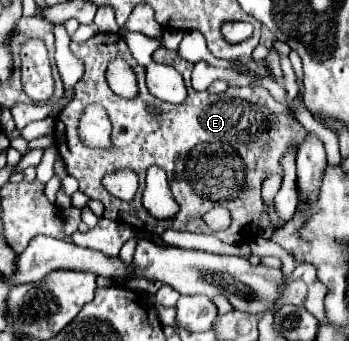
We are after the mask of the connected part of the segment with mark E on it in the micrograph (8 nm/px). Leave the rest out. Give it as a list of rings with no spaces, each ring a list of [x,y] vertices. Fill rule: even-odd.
[[[96,33],[88,41],[70,43],[72,53],[84,61],[86,73],[80,83],[74,87],[76,97],[66,109],[58,115],[54,127],[54,139],[60,157],[66,163],[68,175],[76,177],[80,183],[80,191],[86,193],[90,199],[98,199],[104,203],[106,211],[104,217],[114,221],[124,221],[142,231],[162,233],[164,229],[176,231],[192,231],[192,233],[206,233],[216,235],[224,243],[248,243],[252,241],[252,229],[260,221],[264,211],[264,203],[260,197],[260,183],[268,173],[280,173],[280,157],[284,155],[290,143],[302,143],[302,135],[306,129],[288,115],[286,105],[274,101],[274,97],[256,85],[250,87],[230,87],[220,95],[212,95],[208,91],[194,91],[188,83],[188,97],[178,103],[178,107],[164,107],[166,101],[156,99],[146,87],[146,67],[138,65],[126,45],[126,41],[118,33]],[[114,57],[126,59],[136,77],[140,93],[134,99],[122,99],[116,95],[106,83],[106,65]],[[90,103],[102,105],[110,119],[112,119],[112,143],[114,149],[92,149],[86,147],[78,137],[78,119]],[[154,103],[162,109],[162,115],[152,117],[146,111],[146,105]],[[150,165],[158,165],[168,175],[168,185],[180,211],[170,221],[156,221],[142,205],[142,191],[144,191],[144,177]],[[118,169],[130,169],[138,175],[140,187],[132,201],[120,201],[110,195],[104,185],[102,177],[114,173]],[[214,205],[222,205],[232,213],[232,225],[226,231],[212,231],[202,215],[210,211]]]

